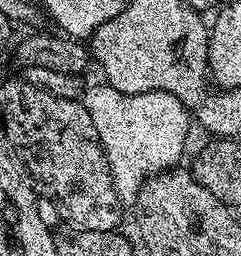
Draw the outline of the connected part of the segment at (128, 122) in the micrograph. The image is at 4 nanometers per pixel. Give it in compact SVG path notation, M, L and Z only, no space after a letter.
M109 85L101 86L85 88L84 106L88 109L88 117L92 117L92 125L96 125L96 133L106 154L106 160L110 166L110 176L119 200L134 201L137 200L140 189L150 176L171 170L177 164L174 162L181 157L182 150L186 147L186 138L190 135L192 116L186 106L172 93L153 91L152 93L129 95L120 93Z

